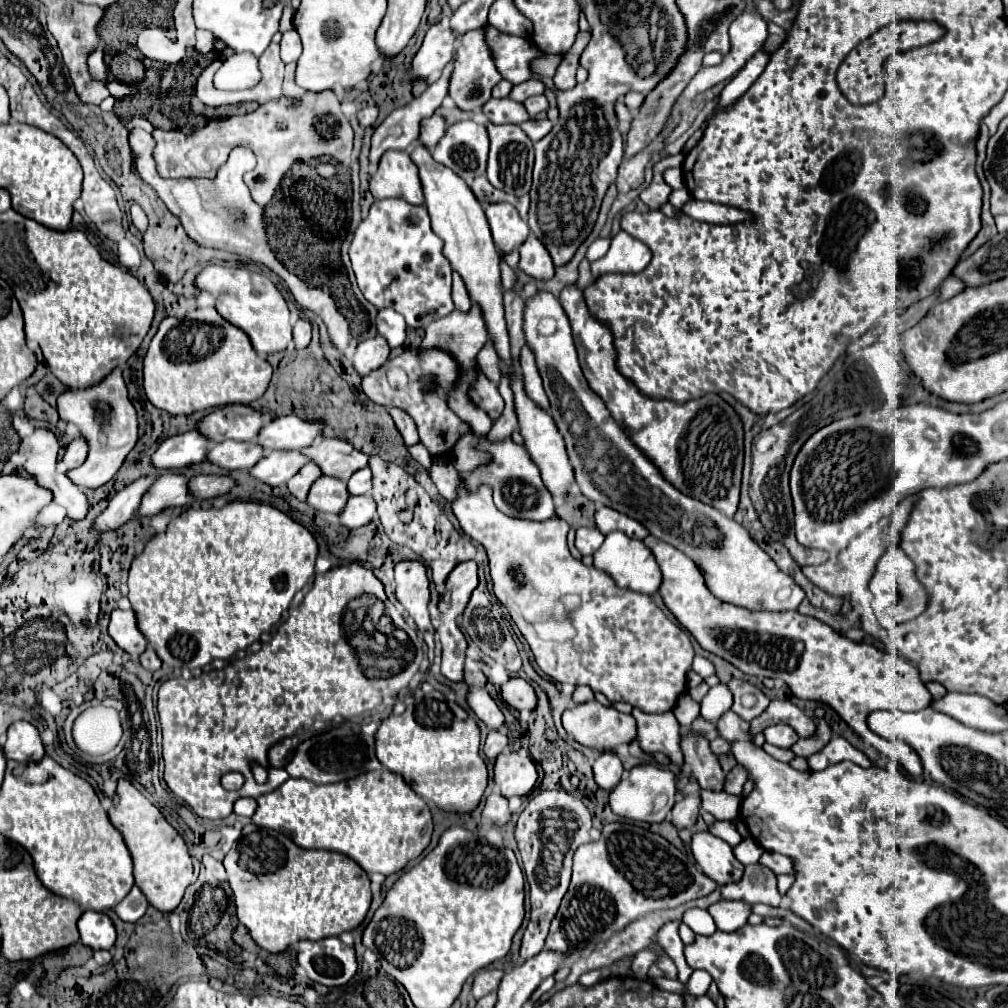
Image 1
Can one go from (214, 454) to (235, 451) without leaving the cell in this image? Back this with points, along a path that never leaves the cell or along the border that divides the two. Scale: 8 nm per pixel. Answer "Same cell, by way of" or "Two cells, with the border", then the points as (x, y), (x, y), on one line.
Same cell, by way of (215, 453)

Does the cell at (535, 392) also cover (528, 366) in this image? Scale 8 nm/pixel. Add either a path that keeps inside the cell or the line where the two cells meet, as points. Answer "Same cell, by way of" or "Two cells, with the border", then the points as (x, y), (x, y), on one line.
Same cell, by way of (532, 379)

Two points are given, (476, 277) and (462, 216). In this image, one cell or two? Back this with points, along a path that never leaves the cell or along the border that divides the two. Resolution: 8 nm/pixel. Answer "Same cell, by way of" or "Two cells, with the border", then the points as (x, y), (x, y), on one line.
Same cell, by way of (464, 247)

